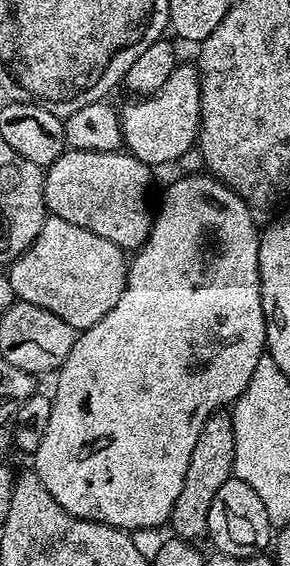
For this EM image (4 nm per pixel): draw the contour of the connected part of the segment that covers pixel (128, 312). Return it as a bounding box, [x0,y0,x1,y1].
[34,171,266,531]

